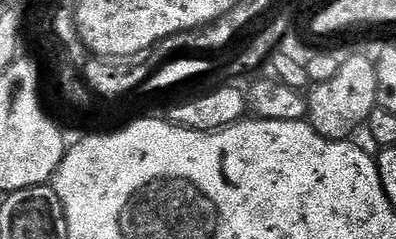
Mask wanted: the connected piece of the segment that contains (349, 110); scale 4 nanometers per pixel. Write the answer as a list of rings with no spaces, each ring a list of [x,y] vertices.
[[[349,54],[347,61],[330,77],[330,81],[315,84],[307,92],[308,114],[306,121],[322,137],[351,140],[356,130],[367,124],[370,113],[375,111],[378,97],[378,73],[375,62],[364,55]]]

